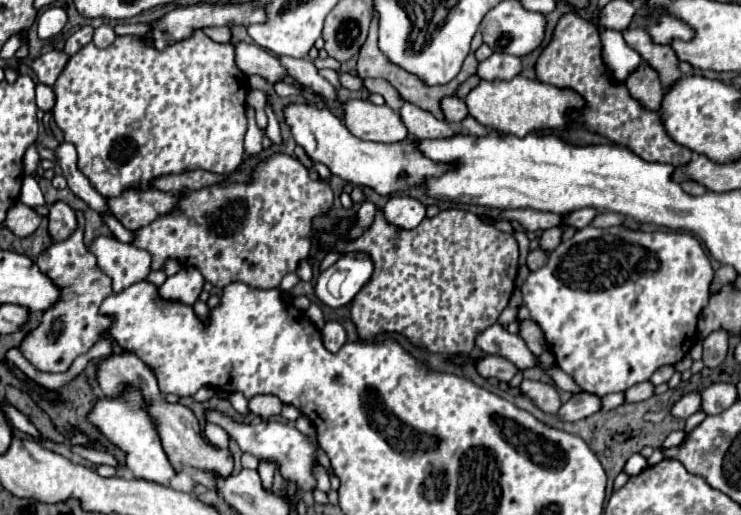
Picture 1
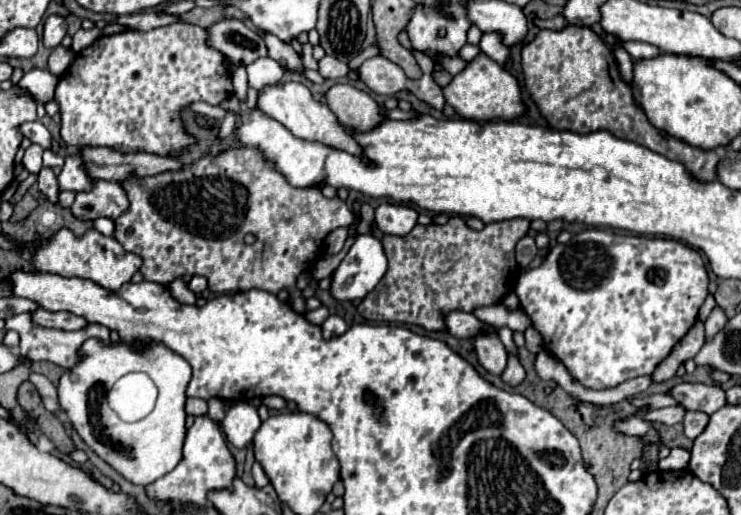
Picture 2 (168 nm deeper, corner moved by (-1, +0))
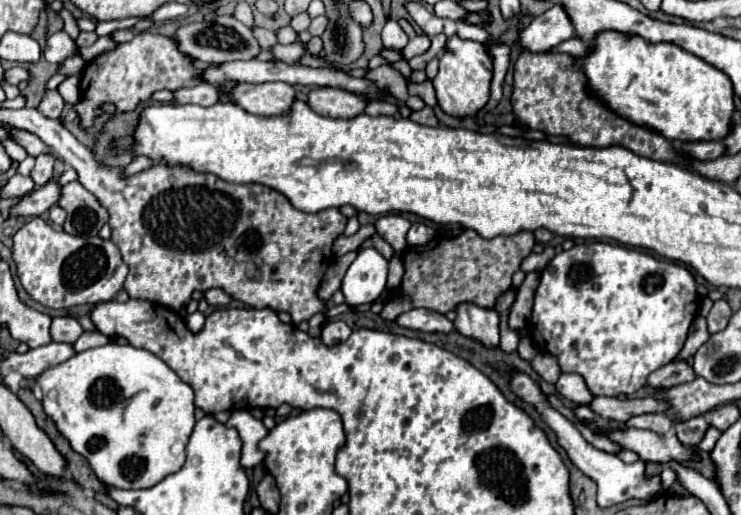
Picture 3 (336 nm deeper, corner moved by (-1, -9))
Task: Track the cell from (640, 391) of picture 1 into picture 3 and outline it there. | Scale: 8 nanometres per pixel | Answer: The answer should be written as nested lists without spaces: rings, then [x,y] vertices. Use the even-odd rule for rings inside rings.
[[[697,315],[691,323],[691,329],[689,329],[689,337],[685,341],[685,347],[681,349],[679,357],[681,359],[687,359],[691,357],[705,341],[709,339],[709,331],[707,331],[707,323],[705,323],[705,317],[703,315]]]

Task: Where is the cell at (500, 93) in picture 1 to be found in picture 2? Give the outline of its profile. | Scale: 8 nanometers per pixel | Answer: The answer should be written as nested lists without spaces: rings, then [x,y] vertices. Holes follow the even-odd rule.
[[[479,54],[475,60],[471,60],[469,66],[459,72],[447,88],[443,88],[443,94],[447,104],[467,120],[515,120],[529,112],[527,104],[523,102],[519,80],[485,54]]]

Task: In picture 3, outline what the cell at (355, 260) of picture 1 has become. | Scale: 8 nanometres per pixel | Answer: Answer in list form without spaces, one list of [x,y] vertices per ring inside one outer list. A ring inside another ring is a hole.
[[[361,249],[341,285],[345,301],[349,305],[373,303],[387,285],[387,267],[389,263],[377,249]]]

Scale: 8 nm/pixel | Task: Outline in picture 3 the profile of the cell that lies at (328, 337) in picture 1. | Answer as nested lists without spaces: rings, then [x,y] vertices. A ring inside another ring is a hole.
[[[329,321],[323,325],[321,341],[325,345],[337,345],[337,343],[345,341],[349,335],[351,335],[351,329],[347,327],[345,321]]]

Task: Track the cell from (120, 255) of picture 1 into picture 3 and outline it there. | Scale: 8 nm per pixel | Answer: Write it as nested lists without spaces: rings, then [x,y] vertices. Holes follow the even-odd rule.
[[[41,217],[31,219],[15,233],[13,261],[17,263],[19,281],[29,297],[55,311],[111,301],[115,293],[123,289],[123,281],[129,271],[113,241],[55,231]]]

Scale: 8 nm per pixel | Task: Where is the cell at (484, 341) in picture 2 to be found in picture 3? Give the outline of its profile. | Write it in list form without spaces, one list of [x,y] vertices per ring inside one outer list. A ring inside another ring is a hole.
[[[459,303],[455,307],[455,329],[483,345],[499,345],[499,313],[483,309],[473,303]]]

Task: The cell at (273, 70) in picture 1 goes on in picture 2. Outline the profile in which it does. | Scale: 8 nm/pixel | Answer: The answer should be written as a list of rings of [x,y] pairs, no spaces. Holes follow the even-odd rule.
[[[221,20],[209,28],[209,34],[209,46],[223,52],[237,66],[247,66],[257,58],[267,56],[267,46],[261,34],[245,26],[241,20]]]

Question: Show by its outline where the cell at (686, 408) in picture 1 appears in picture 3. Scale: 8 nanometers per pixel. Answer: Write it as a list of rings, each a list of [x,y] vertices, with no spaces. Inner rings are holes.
[[[643,413],[627,419],[625,425],[633,425],[637,429],[653,429],[655,433],[669,433],[673,421],[669,421],[665,413]]]

